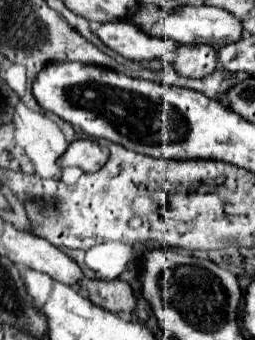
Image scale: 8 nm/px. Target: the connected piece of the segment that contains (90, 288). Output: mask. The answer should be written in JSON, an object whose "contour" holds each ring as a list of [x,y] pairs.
{"contour":[[[81,280],[79,286],[87,290],[89,300],[113,314],[133,314],[137,308],[137,296],[133,288],[123,280]]]}

